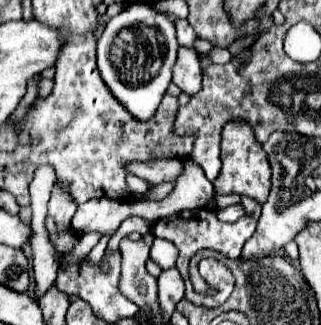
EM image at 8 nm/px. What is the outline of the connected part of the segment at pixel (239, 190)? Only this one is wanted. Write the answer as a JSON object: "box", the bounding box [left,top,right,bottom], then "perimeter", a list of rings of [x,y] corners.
{"box":[215,122,271,202],"perimeter":[[[229,122],[223,130],[223,142],[221,142],[221,160],[223,168],[215,182],[217,194],[239,194],[249,196],[257,202],[265,202],[271,192],[271,166],[265,158],[265,150],[261,150],[261,144],[253,142],[253,132],[249,130],[247,122]]]}

